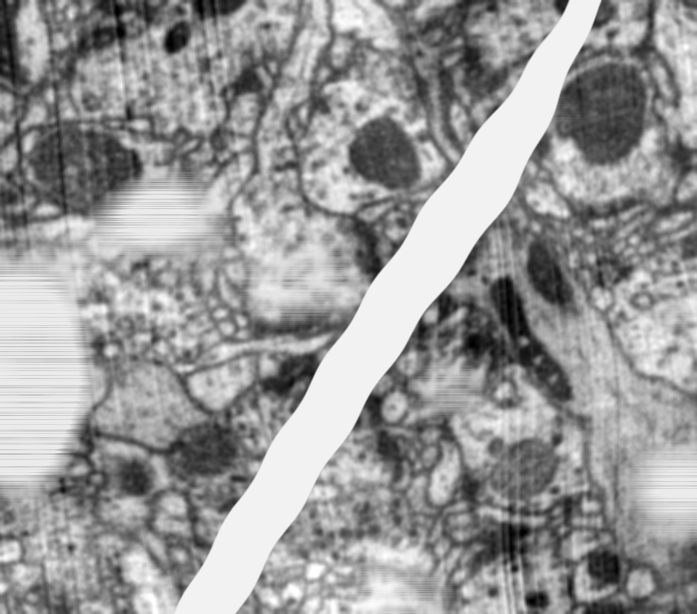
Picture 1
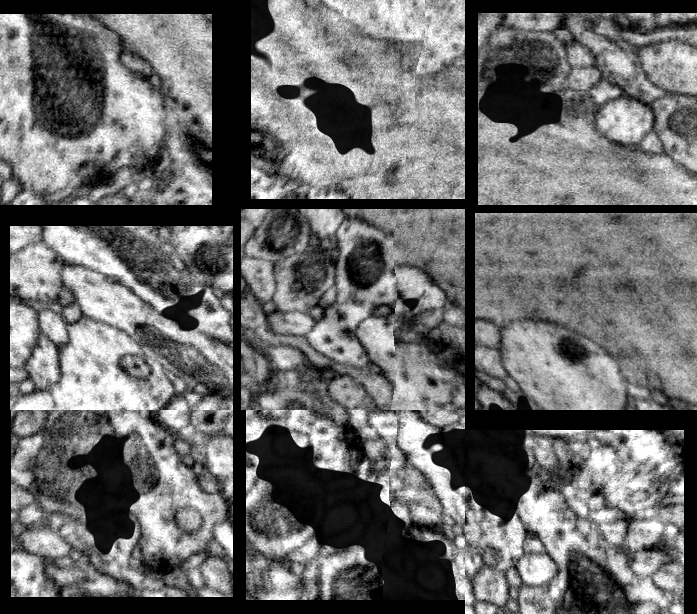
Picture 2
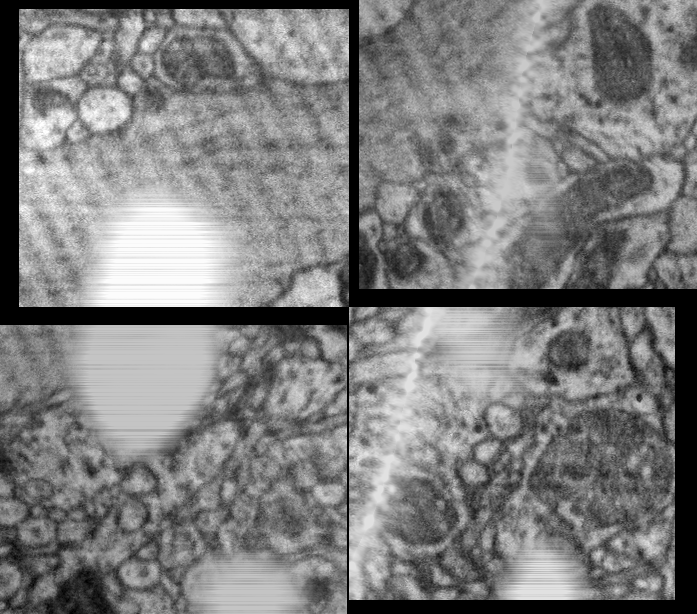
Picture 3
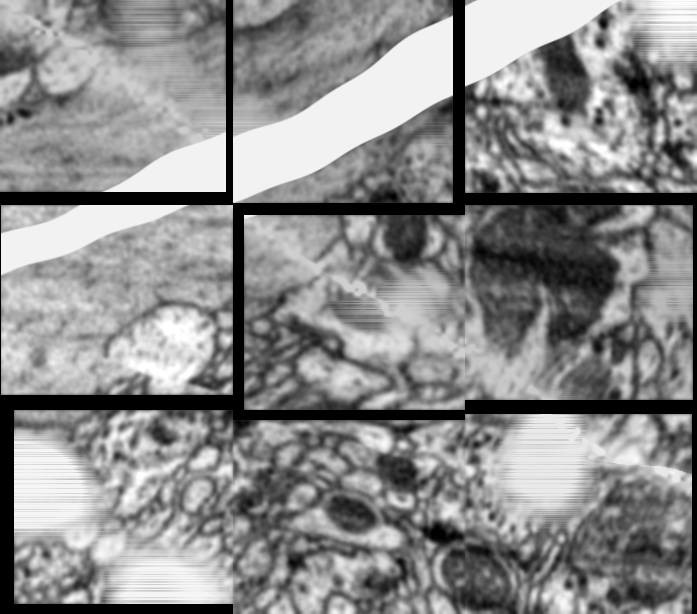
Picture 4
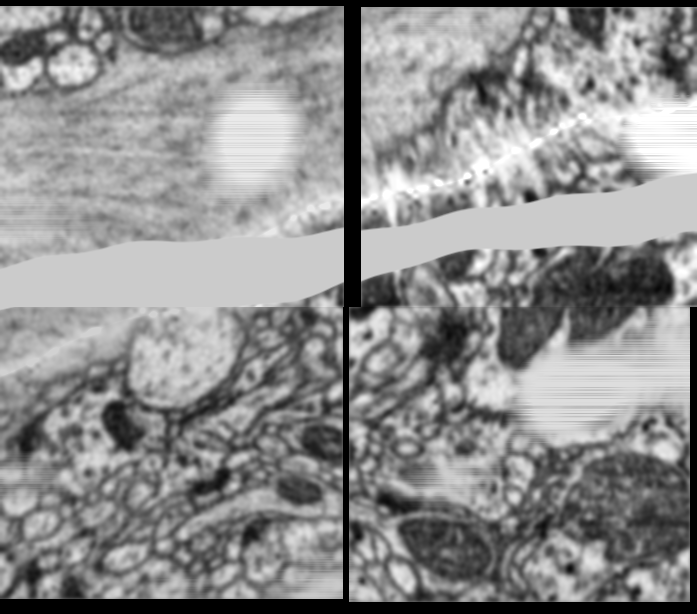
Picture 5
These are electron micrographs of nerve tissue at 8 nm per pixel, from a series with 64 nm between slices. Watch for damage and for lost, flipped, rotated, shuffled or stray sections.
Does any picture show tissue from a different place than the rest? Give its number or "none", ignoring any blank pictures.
1

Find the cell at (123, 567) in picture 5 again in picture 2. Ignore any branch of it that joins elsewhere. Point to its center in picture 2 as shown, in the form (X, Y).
(534, 570)

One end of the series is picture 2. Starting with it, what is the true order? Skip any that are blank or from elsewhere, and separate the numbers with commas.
2, 3, 4, 5

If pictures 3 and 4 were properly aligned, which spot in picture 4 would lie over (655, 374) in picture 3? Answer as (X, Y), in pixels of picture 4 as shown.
(651, 426)

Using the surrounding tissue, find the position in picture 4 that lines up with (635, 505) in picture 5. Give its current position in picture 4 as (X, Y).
(640, 540)

